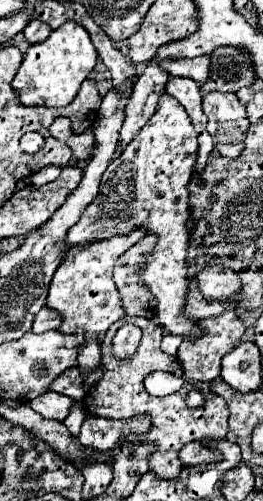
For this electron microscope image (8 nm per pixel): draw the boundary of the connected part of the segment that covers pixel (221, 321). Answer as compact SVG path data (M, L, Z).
M230 305L228 311L220 317L214 319L204 319L200 321L200 327L206 331L198 341L190 341L184 339L178 351L178 361L184 369L186 381L194 381L194 383L202 383L202 381L214 381L216 377L220 377L220 361L222 357L234 349L240 343L240 337L244 335L244 323L238 319L236 315L236 307Z

